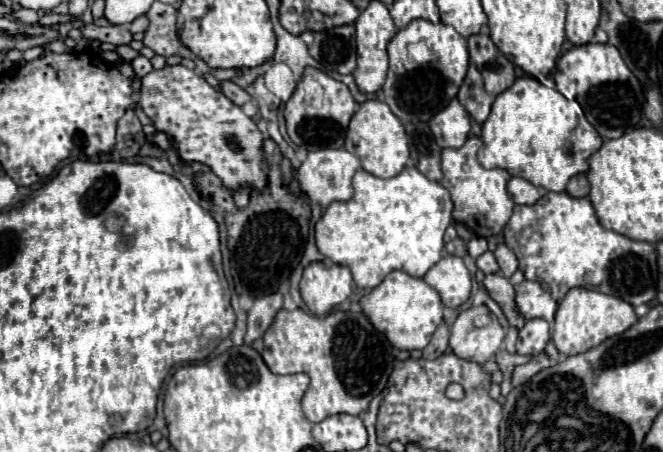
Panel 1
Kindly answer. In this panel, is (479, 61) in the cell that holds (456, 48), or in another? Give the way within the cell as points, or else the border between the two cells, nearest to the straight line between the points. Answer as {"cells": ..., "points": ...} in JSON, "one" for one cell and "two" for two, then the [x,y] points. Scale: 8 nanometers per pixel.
{"cells":"two","points":[[457,98],[458,91],[460,90],[462,83],[464,82],[465,74],[467,74],[468,72],[469,53],[467,46],[467,38]]}

